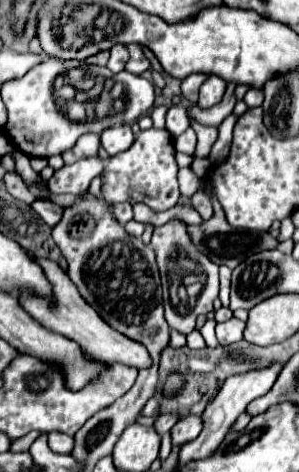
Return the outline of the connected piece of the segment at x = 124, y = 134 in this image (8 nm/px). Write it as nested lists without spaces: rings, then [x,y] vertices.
[[[115,126],[101,134],[101,146],[109,156],[127,150],[131,144],[133,144],[133,132],[129,126]]]

